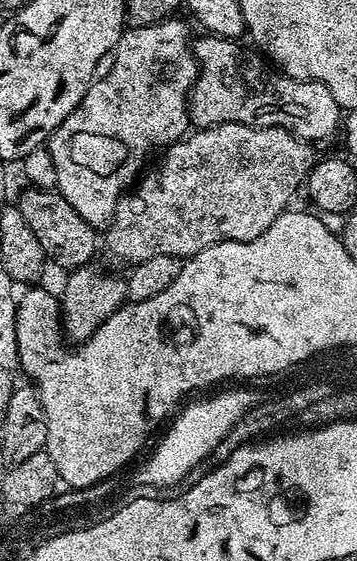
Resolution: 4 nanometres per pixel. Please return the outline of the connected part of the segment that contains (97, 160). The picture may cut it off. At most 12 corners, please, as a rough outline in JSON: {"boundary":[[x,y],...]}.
{"boundary":[[181,17],[122,31],[47,140],[56,190],[108,228],[156,143],[190,130]]}

